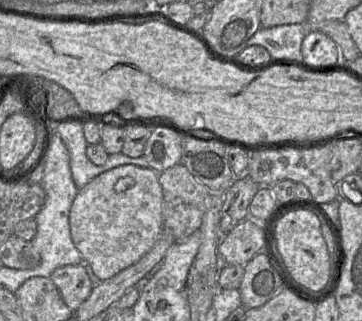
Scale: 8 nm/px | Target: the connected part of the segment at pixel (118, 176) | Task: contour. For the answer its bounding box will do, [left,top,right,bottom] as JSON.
[69,164,163,282]

